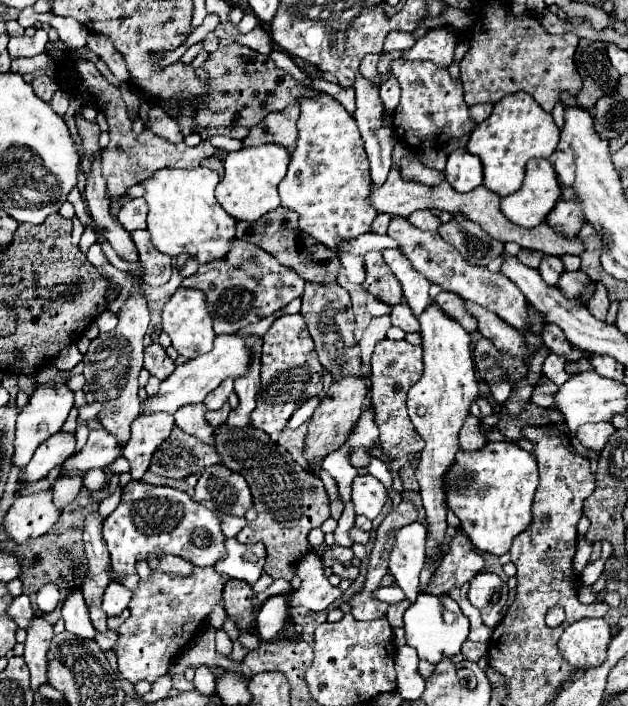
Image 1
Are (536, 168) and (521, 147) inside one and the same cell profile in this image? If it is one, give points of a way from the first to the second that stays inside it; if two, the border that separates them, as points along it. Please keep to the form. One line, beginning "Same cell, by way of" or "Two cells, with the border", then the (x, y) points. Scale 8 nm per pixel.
Two cells, with the border (502, 198), (506, 197), (507, 195), (515, 193), (515, 191), (518, 191), (522, 187), (523, 181), (525, 180), (526, 164), (532, 158), (551, 158)

